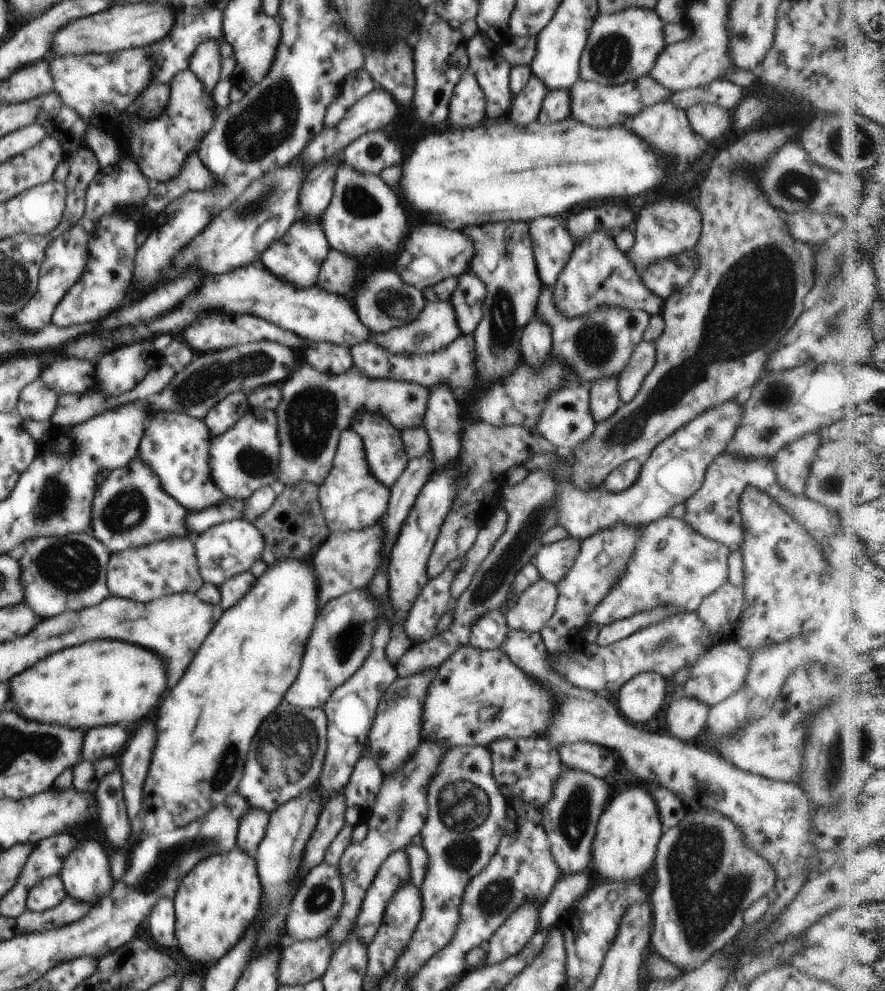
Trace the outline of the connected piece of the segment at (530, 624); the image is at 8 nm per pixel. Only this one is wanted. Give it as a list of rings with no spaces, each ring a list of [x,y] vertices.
[[[546,579],[531,584],[517,595],[517,604],[505,616],[510,629],[539,633],[554,614],[557,586]]]

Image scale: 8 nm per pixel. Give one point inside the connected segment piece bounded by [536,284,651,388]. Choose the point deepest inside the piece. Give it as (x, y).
(598, 345)

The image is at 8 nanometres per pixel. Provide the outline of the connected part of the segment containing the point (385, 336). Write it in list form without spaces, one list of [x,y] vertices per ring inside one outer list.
[[[450,301],[427,303],[420,316],[403,327],[393,328],[386,333],[371,334],[376,342],[391,353],[435,353],[444,350],[462,334],[457,323],[455,308]]]

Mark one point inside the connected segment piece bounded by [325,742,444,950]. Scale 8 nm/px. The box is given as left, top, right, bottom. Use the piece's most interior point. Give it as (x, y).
(398, 814)

